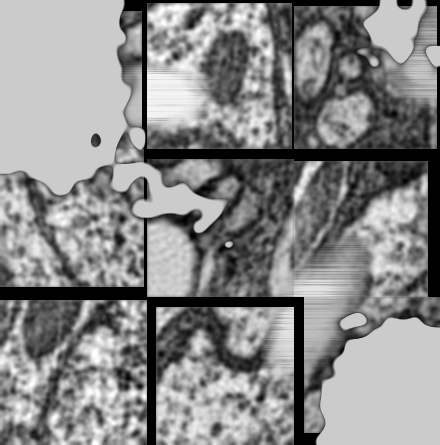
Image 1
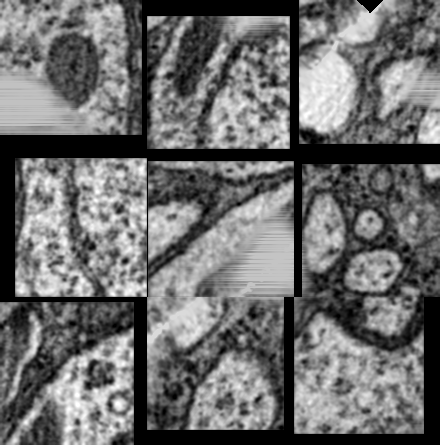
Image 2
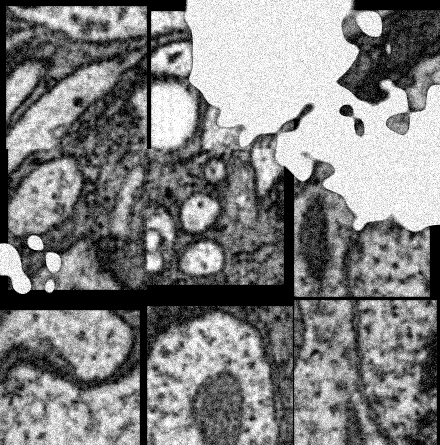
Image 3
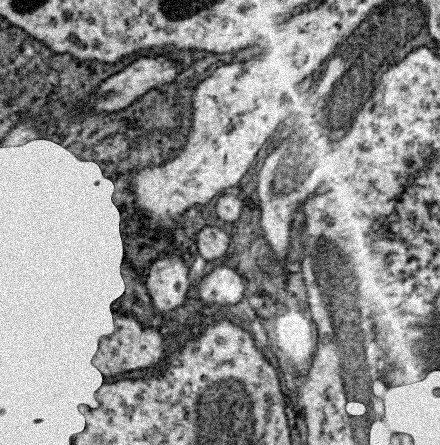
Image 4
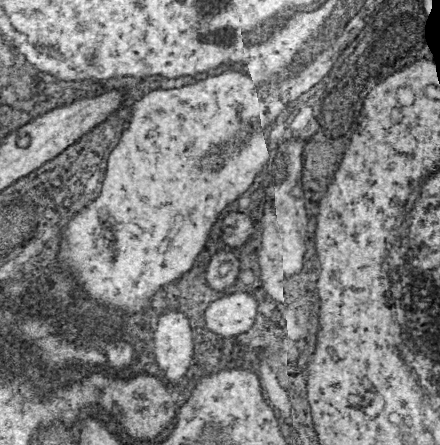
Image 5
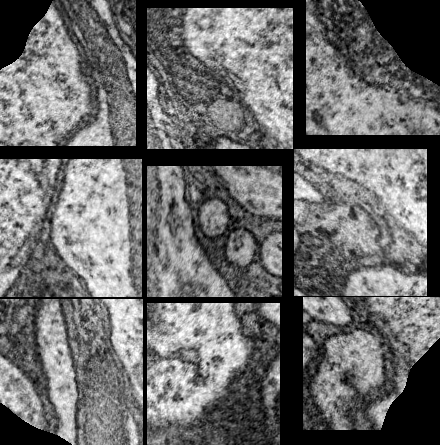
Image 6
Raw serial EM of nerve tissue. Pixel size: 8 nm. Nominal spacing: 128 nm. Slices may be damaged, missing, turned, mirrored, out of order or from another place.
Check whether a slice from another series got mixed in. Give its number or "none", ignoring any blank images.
none

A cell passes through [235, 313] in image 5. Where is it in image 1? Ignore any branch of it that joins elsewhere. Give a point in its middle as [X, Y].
[342, 123]

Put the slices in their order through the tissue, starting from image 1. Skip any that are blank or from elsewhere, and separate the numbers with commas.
1, 2, 3, 4, 5, 6

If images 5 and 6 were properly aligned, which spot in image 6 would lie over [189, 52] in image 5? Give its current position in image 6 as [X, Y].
[32, 171]

